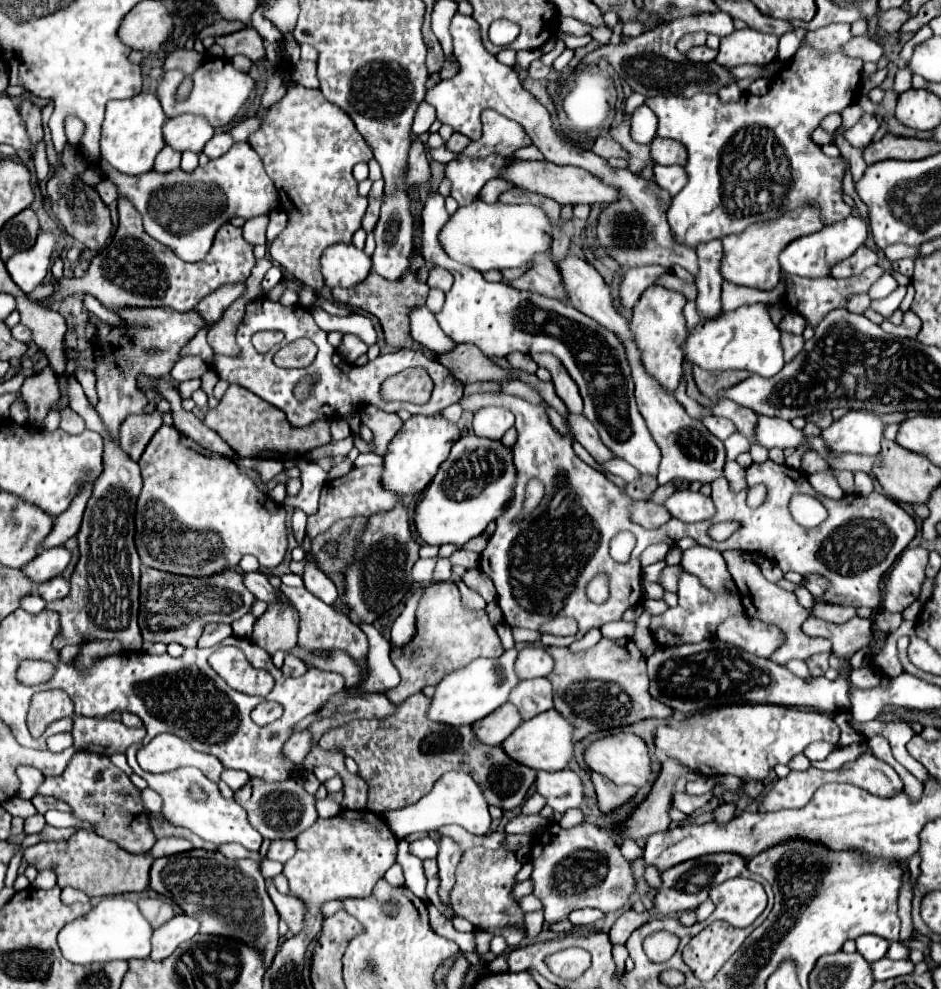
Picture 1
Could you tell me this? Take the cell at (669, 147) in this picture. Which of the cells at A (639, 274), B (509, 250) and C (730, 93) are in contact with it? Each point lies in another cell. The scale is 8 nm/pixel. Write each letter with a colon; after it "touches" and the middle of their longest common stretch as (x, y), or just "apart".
A: apart
B: apart
C: apart

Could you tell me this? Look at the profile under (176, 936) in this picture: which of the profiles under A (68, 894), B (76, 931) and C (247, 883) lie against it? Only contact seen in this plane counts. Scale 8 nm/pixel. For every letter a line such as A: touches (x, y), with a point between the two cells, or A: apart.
A: apart
B: touches (151, 943)
C: touches (194, 918)

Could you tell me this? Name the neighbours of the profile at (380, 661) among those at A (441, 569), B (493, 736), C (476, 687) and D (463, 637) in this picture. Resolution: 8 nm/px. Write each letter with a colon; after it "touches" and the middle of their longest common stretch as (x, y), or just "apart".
A: apart
B: apart
C: apart
D: touches (395, 669)

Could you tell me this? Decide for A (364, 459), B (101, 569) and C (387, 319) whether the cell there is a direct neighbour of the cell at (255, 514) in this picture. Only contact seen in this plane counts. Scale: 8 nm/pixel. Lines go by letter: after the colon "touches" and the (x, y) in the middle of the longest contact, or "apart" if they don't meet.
A: apart
B: touches (135, 514)
C: apart

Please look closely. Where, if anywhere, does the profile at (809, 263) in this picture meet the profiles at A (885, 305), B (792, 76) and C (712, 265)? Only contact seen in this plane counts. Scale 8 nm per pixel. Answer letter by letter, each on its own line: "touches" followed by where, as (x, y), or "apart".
A: apart
B: touches (839, 220)
C: apart

